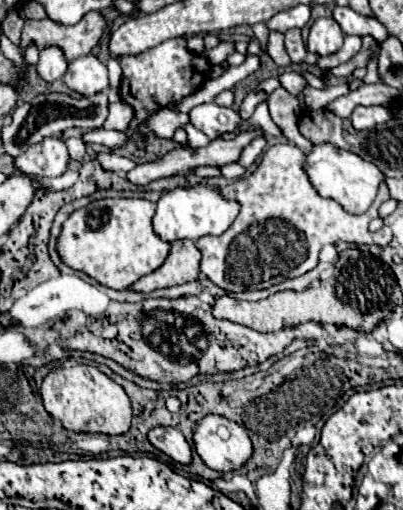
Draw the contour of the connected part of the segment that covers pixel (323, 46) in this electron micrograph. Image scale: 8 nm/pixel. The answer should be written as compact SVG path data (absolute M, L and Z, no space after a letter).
M319 18L309 32L307 48L313 54L329 56L339 52L343 46L343 32L339 30L339 24L333 18Z

